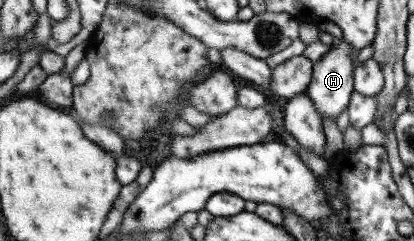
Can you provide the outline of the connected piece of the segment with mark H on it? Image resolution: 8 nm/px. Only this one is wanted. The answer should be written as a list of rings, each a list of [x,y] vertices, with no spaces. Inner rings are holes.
[[[344,37],[341,42],[334,40],[332,49],[324,57],[315,61],[313,80],[306,91],[314,100],[323,120],[336,119],[344,109],[348,109],[352,94],[355,92],[354,72],[357,62],[354,62],[352,57],[356,56],[358,50],[352,44],[349,44]]]

